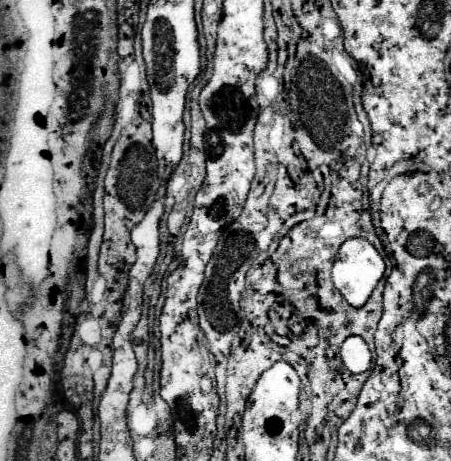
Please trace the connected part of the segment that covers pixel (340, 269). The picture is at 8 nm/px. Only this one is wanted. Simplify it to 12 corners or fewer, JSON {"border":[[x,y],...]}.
{"border":[[365,238],[341,244],[333,284],[367,302],[385,262]]}

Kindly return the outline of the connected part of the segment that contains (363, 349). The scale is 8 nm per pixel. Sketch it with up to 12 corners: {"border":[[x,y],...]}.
{"border":[[349,336],[341,360],[353,374],[371,368],[371,352],[363,338]]}

